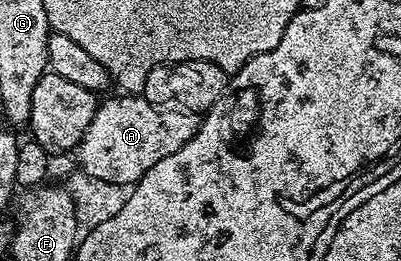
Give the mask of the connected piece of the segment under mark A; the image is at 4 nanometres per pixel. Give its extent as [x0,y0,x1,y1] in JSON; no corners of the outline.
[77,96,201,184]

